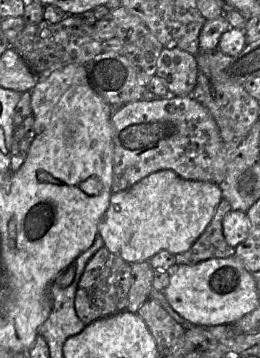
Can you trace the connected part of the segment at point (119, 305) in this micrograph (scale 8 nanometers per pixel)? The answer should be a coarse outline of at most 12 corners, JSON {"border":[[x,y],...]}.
{"border":[[105,246],[74,299],[87,326],[125,311],[131,264]]}

